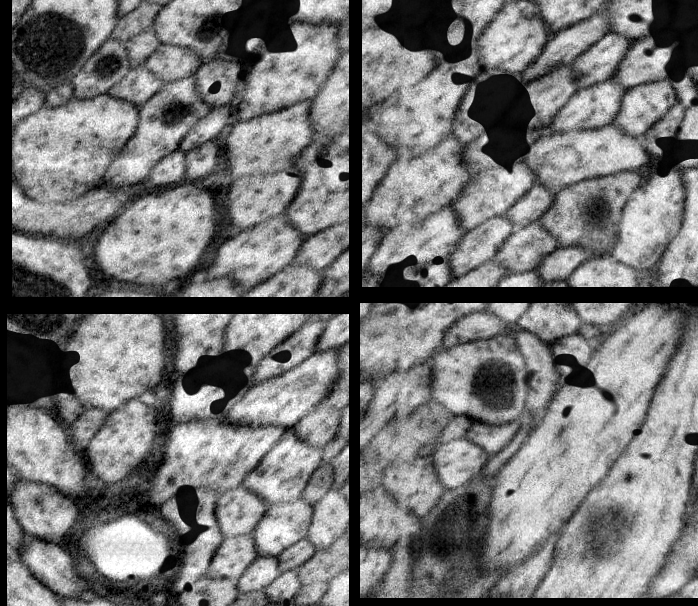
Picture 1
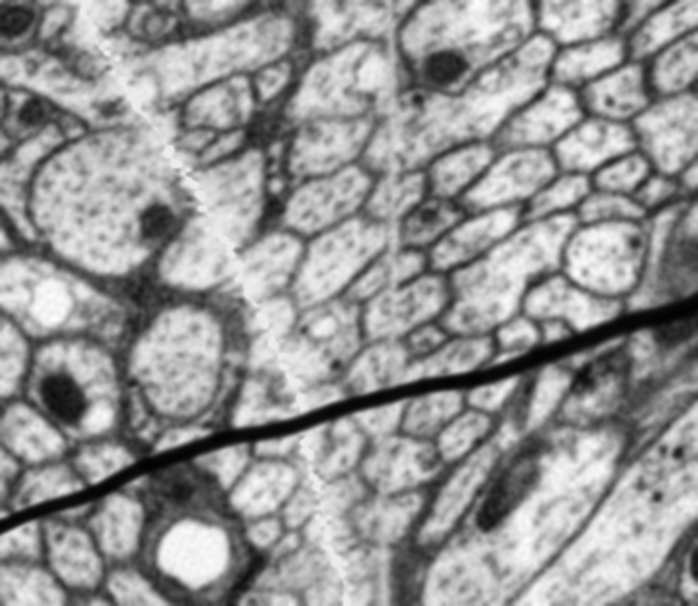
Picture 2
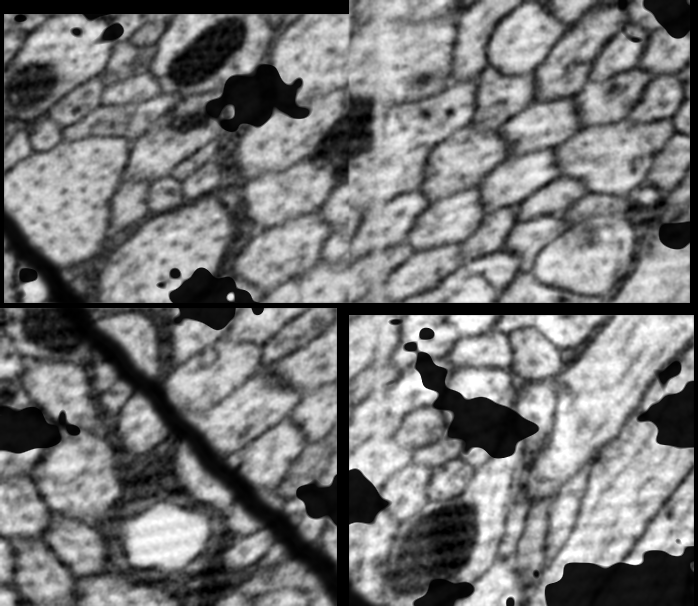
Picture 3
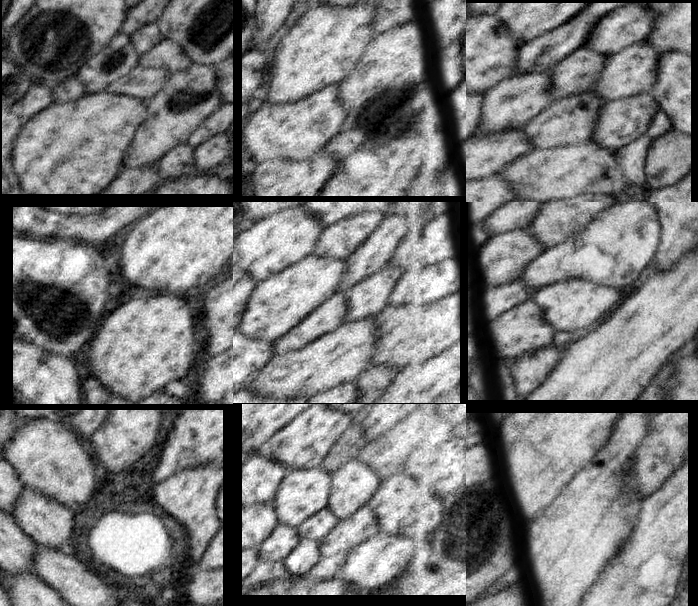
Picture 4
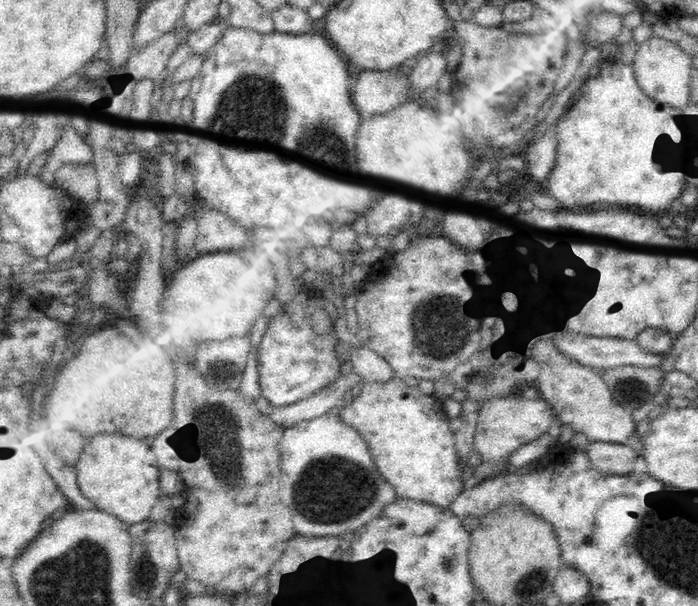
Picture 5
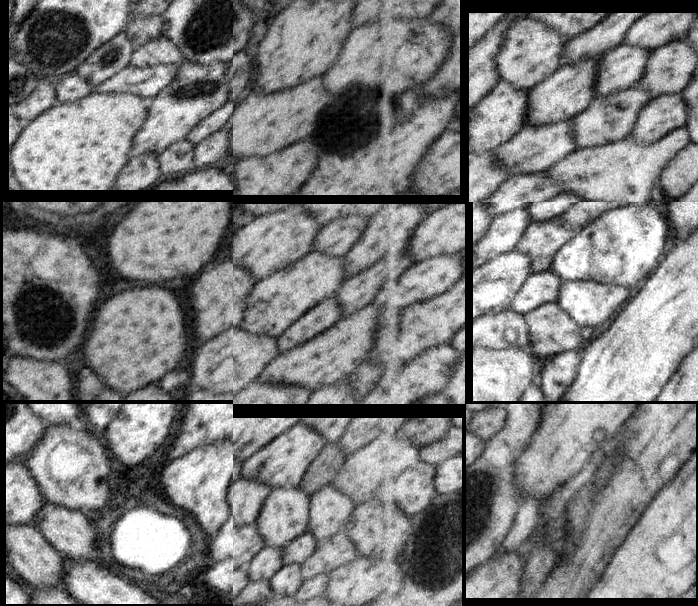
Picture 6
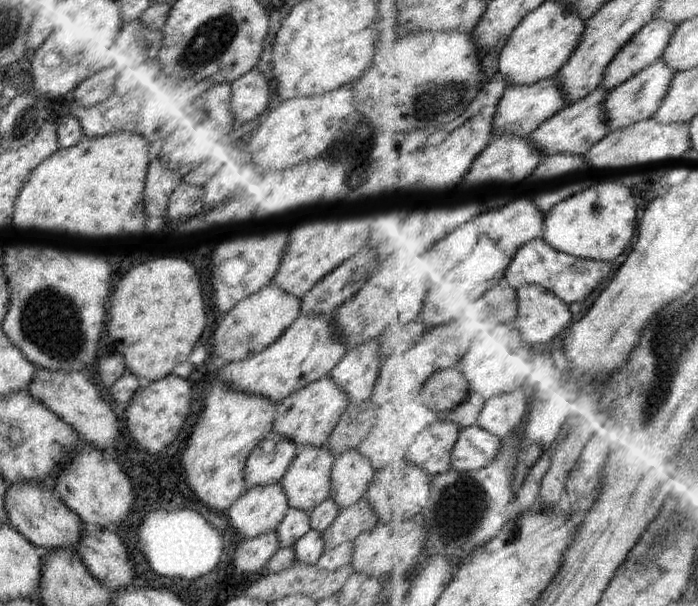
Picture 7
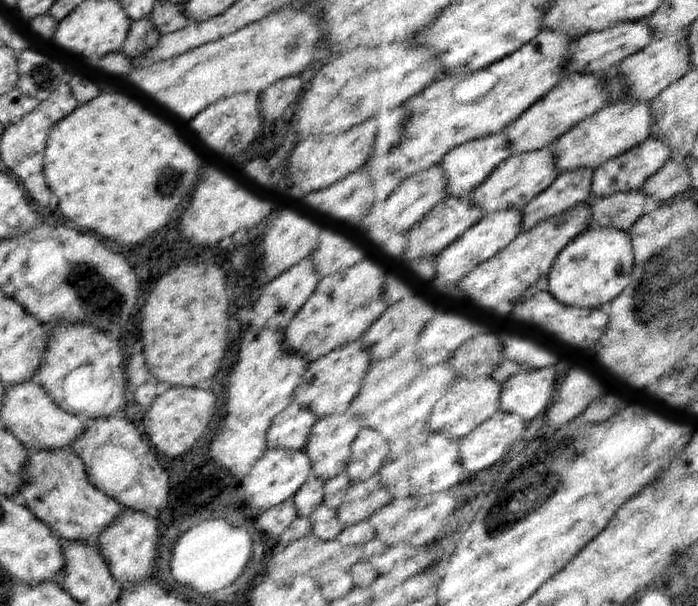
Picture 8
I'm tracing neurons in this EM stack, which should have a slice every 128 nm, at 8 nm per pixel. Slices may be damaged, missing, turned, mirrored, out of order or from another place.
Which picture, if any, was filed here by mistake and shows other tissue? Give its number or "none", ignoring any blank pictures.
5

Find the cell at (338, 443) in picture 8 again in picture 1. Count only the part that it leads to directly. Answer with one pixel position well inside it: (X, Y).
(285, 524)

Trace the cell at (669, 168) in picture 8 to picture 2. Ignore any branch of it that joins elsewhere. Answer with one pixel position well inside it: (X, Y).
(654, 194)

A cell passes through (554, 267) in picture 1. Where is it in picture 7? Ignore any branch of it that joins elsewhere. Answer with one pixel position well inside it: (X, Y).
(600, 225)

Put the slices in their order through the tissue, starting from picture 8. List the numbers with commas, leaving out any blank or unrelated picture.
8, 2, 7, 3, 6, 4, 1

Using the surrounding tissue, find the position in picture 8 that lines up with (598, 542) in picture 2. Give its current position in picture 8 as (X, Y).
(612, 548)

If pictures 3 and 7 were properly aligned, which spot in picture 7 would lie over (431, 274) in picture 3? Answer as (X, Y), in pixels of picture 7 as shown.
(437, 235)

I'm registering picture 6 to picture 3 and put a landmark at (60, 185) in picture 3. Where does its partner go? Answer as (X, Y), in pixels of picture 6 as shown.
(85, 139)

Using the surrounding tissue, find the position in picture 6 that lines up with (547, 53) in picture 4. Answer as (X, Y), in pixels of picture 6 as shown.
(577, 59)

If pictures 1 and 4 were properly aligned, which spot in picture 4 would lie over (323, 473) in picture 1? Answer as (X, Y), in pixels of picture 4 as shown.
(342, 448)

